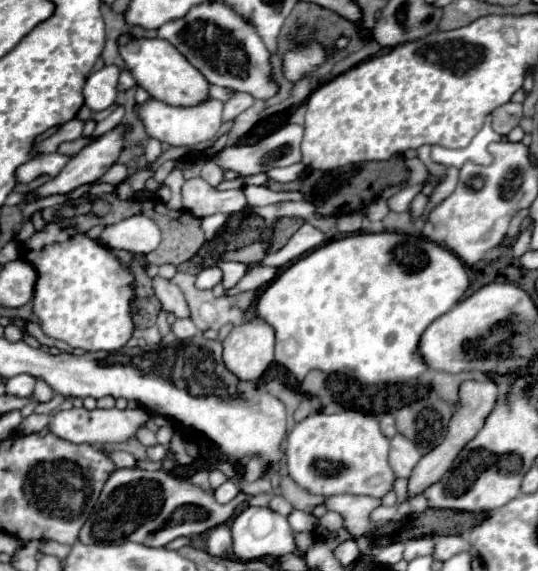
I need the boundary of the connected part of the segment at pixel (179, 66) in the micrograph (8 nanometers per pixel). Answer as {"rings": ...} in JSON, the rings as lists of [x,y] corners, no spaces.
{"rings":[[[121,35],[117,39],[119,53],[131,71],[131,75],[137,79],[137,85],[143,87],[151,97],[175,105],[175,107],[187,107],[187,105],[197,105],[199,101],[209,99],[209,83],[207,79],[191,65],[187,59],[167,41],[163,39],[145,39],[145,37],[131,37],[131,35]]]}

